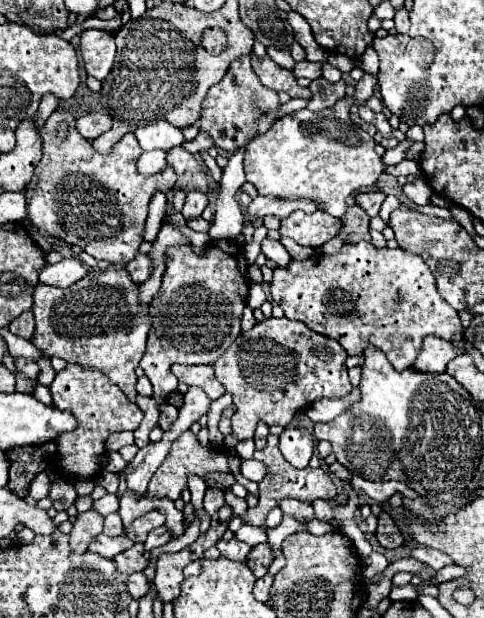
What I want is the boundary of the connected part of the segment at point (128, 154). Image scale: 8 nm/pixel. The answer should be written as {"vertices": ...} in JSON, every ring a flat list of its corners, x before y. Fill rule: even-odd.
{"vertices":[[56,109,44,123,44,129,40,129,44,155,36,165,28,189,24,189,28,217,48,235,82,247,98,261,104,259,114,265,126,265,136,257,142,243,150,199,154,193,168,193,176,183,176,173,166,165,160,173,140,175,136,161,142,149,134,133,124,135,122,143,116,143,110,153,96,153,92,143,78,133,76,119,72,111],[60,123,68,125,68,137,64,141,56,135]]}

